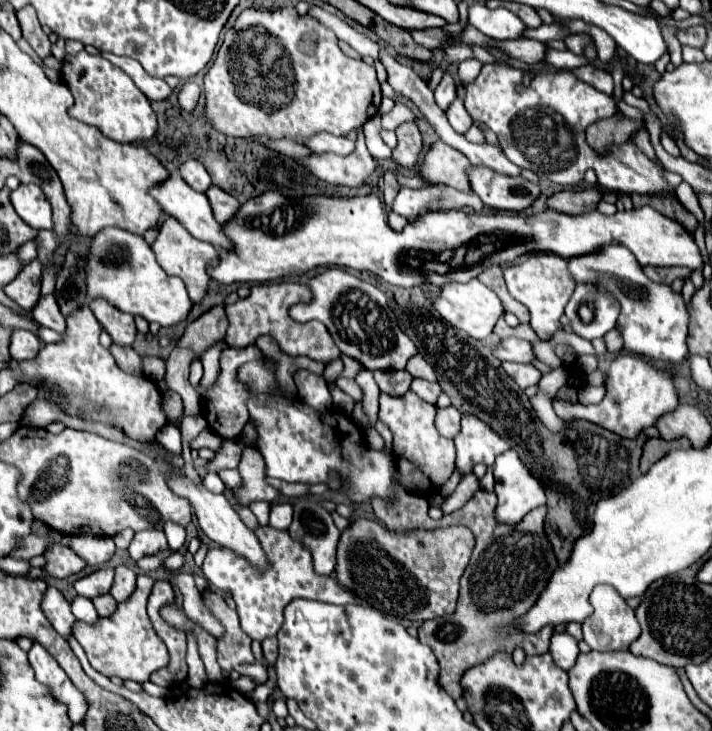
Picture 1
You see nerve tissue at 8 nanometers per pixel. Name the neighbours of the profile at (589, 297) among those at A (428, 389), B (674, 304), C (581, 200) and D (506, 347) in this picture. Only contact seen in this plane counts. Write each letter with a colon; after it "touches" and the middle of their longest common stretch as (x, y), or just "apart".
A: apart
B: touches (610, 293)
C: apart
D: apart

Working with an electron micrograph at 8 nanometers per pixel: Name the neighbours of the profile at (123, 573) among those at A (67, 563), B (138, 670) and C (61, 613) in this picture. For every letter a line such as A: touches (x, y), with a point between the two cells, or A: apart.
A: apart
B: touches (131, 593)
C: apart

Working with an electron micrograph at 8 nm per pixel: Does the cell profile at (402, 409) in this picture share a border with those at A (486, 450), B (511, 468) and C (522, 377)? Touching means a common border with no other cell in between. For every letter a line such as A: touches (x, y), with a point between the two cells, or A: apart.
A: touches (455, 452)
B: apart
C: apart

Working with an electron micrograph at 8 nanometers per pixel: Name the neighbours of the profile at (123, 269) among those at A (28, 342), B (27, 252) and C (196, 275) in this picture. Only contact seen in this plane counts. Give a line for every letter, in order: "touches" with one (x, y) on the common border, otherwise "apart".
A: apart
B: apart
C: touches (172, 275)

